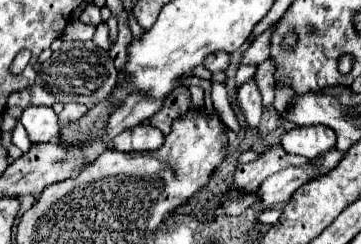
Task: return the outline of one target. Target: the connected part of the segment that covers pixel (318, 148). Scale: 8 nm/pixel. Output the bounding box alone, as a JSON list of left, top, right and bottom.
[282,124,336,160]

